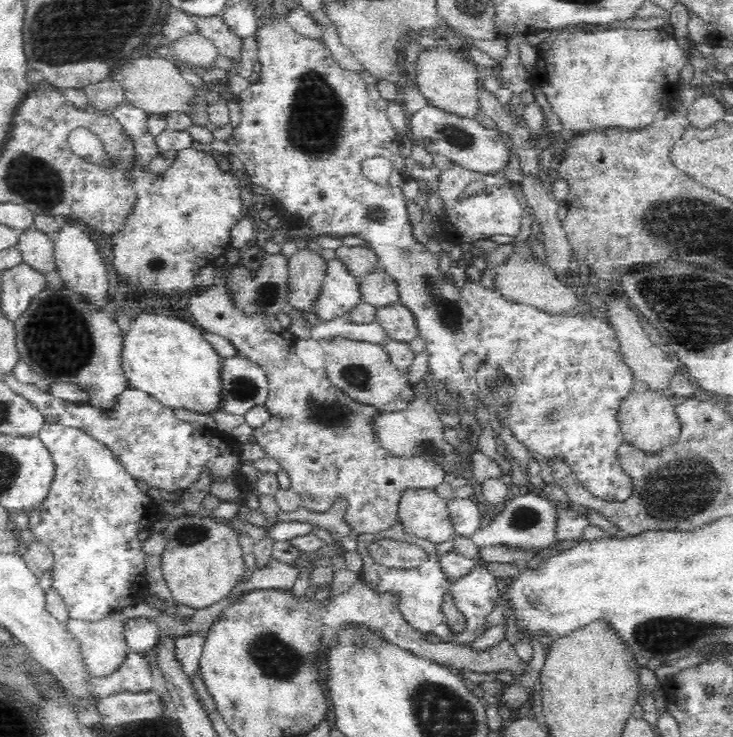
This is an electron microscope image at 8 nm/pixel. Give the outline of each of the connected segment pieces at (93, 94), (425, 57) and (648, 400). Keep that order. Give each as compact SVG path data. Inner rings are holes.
M112 78L86 85L82 89L87 102L99 112L110 112L125 102L123 88Z
M440 36L441 44L434 48L424 48L416 58L416 82L420 92L431 105L460 116L475 118L479 110L478 80L481 78L476 64L471 60L459 58L450 50Z
M639 386L620 401L616 414L620 431L626 443L631 444L642 452L656 454L668 445L674 444L680 434L681 425L676 417L676 408L667 393L652 391Z

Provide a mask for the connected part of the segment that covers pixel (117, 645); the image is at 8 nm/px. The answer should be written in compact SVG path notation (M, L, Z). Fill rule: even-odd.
M138 599L129 607L123 608L121 611L115 613L110 613L102 620L69 618L65 624L68 631L72 632L72 635L76 635L80 641L80 649L82 649L82 656L84 657L84 663L87 664L88 671L90 671L94 677L105 677L110 676L112 673L116 672L118 668L121 668L129 653L124 636L123 622L126 619L136 618L137 616L144 614L147 617L152 617L152 619L154 619L158 613L164 612L166 606L167 603L163 601L162 604L156 606L146 604L144 601Z

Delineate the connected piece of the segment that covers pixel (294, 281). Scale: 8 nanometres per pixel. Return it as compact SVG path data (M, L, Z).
M312 248L297 250L289 258L288 304L303 312L312 312L312 305L327 273L327 260Z

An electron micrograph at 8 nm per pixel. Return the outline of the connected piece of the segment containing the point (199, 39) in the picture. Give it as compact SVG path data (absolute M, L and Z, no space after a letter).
M197 30L181 36L171 45L178 58L195 69L209 69L218 57L216 45Z

